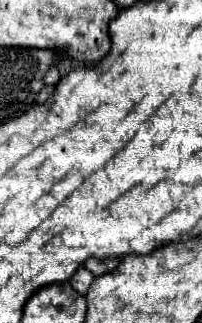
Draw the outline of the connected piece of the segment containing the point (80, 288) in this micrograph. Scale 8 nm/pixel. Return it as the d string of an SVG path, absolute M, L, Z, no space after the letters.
M83 265L77 269L77 273L71 277L71 287L77 291L77 293L81 293L81 295L85 295L87 293L87 289L89 289L89 285L91 285L91 281L93 281L93 273L91 271L87 271Z

